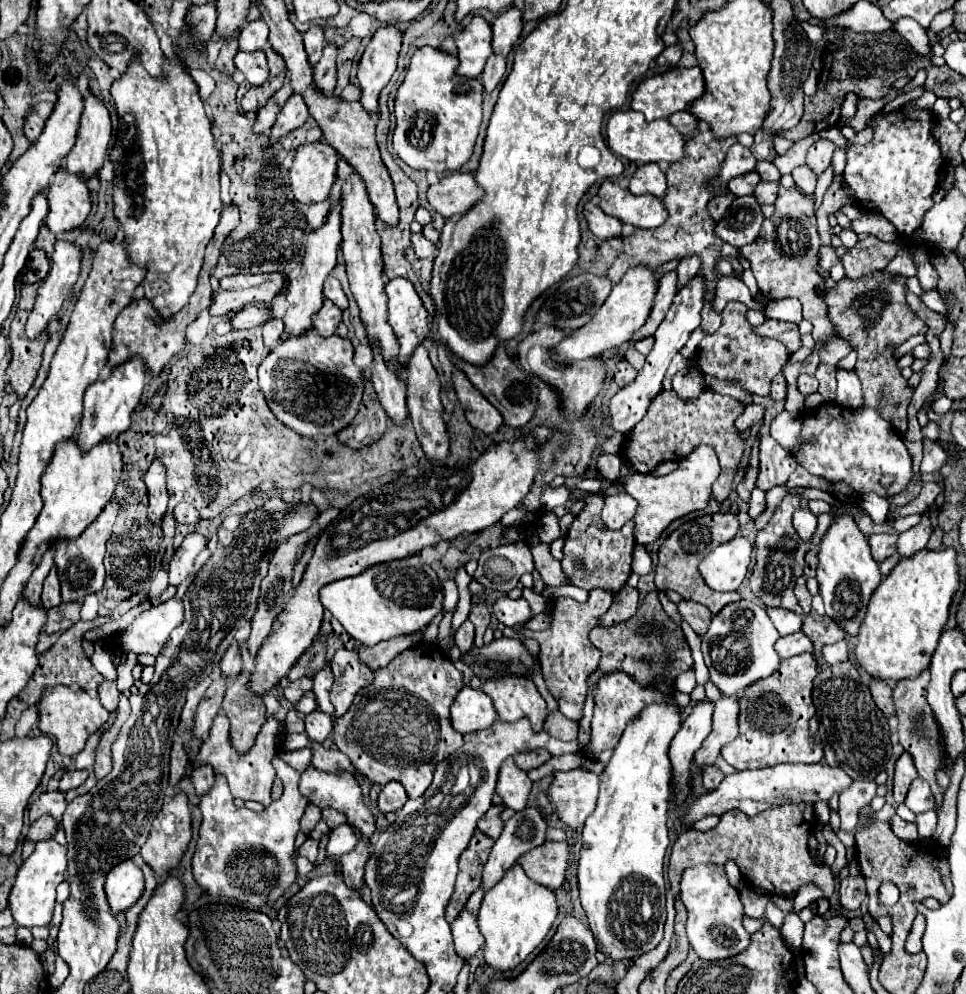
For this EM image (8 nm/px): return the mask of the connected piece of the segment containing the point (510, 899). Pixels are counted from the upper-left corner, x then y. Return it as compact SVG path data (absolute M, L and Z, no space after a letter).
M514 864L504 874L504 878L490 892L486 892L478 912L478 930L486 940L486 964L498 972L514 970L544 940L556 914L558 904L554 892L532 882L528 876L524 876L524 870L518 864Z

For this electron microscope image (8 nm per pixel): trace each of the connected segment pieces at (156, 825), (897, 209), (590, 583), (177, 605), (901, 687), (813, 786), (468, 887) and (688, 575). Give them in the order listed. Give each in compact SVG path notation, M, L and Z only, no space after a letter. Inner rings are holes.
M176 794L156 816L156 820L152 822L152 830L150 836L146 840L146 844L140 848L140 856L142 860L156 872L156 874L166 874L170 870L174 870L178 866L178 862L182 860L188 842L192 838L192 830L190 830L190 808L188 808L188 800L184 794ZM166 814L172 814L174 820L174 832L166 834L160 826L162 818L166 818Z
M910 100L890 112L880 112L868 122L874 136L868 144L852 144L844 170L846 186L854 192L860 208L876 210L894 224L900 236L912 240L924 214L932 208L932 194L940 184L944 158L938 140L932 136L934 114Z
M600 494L586 496L584 510L574 518L574 522L564 538L562 568L564 568L566 576L572 580L572 584L578 588L584 588L584 590L604 588L604 590L618 592L626 584L626 580L632 572L630 570L632 550L636 546L634 536L632 536L634 522L628 520L628 524L624 524L624 528L620 528L620 530L606 528L598 514L602 510L602 502L604 502L604 498ZM576 564L582 564L582 568L578 568Z
M166 600L160 606L136 616L136 620L108 638L108 648L116 654L152 654L158 656L170 636L170 632L184 620L184 608L178 600Z
M924 670L918 678L914 680L902 680L894 688L894 704L896 704L896 716L900 720L900 744L904 746L906 752L910 752L918 774L932 786L934 798L936 798L936 808L942 806L942 790L936 784L936 770L944 770L944 750L942 750L942 740L940 740L940 730L938 724L932 716L932 710L926 702L926 688L930 682L930 672Z
M776 764L772 768L758 768L758 770L748 770L748 772L736 772L730 774L722 780L722 784L712 790L710 794L704 794L694 800L694 804L686 812L686 822L694 824L696 820L716 814L720 816L722 812L728 812L732 808L746 812L748 816L760 814L762 810L782 806L782 804L798 804L798 802L820 802L820 800L830 800L834 792L842 792L852 784L852 778L842 770L842 768L832 768L828 764Z
M476 830L472 840L468 842L468 848L460 854L460 860L458 860L460 870L458 870L458 878L456 878L456 888L454 888L454 894L446 908L448 922L452 922L458 916L458 912L464 908L468 896L480 886L482 866L488 860L492 844L494 844L494 840L490 836Z
M726 512L726 514L712 514L712 516L700 516L694 518L690 522L684 522L678 530L674 530L666 542L662 544L660 552L658 552L658 566L656 566L656 576L654 576L654 584L658 590L676 590L684 596L684 600L692 600L692 602L700 602L706 608L710 608L712 614L720 612L726 604L730 602L738 602L740 594L738 592L714 592L706 586L704 578L700 576L698 564L700 560L704 560L704 556L708 556L708 552L712 552L712 548L732 540L738 532L738 520L736 514Z

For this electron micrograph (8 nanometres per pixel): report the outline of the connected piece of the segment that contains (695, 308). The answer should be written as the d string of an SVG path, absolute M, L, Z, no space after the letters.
M696 276L688 286L684 286L676 294L676 300L672 300L672 308L666 312L666 318L662 320L662 324L658 326L658 330L654 334L654 340L656 340L654 342L654 348L646 356L646 362L640 368L640 372L634 378L634 382L626 384L624 388L620 388L610 398L610 402L608 402L608 418L610 418L610 426L616 432L626 434L628 430L632 430L638 424L638 420L646 414L650 402L660 394L662 380L664 380L664 374L668 370L670 360L688 342L688 336L692 334L692 330L700 326L700 310L702 310L702 304L704 304L704 280L700 276Z

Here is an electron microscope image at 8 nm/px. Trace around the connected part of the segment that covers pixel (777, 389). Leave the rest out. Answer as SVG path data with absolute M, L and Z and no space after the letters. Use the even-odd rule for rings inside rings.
M776 376L776 382L772 382L772 390L770 390L770 398L772 400L784 400L786 396L786 382L782 376Z

